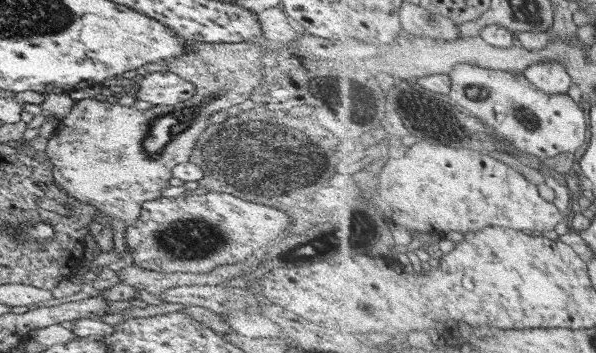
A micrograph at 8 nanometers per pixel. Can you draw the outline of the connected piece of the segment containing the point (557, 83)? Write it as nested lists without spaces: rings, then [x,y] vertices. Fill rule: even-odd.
[[[538,62],[521,71],[532,85],[550,95],[564,95],[573,81],[567,67],[560,62]]]

